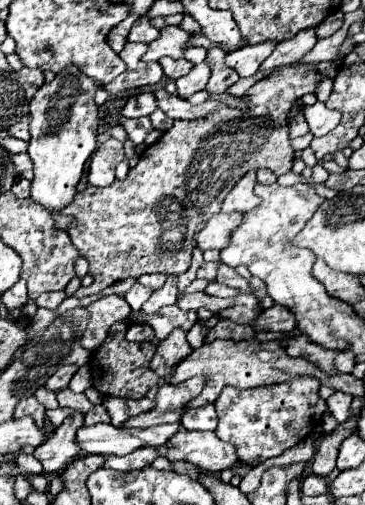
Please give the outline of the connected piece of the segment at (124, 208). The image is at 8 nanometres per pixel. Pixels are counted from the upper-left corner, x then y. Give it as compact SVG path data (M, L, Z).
M295 63L293 67L289 65L273 73L271 77L257 81L247 91L247 111L221 105L211 115L199 121L175 121L173 127L161 135L159 141L143 151L137 167L129 169L125 181L115 181L109 187L89 185L85 191L77 193L73 203L65 209L67 215L73 215L77 219L67 233L79 253L87 257L93 283L87 287L80 286L74 294L75 297L81 299L85 295L99 293L107 285L125 277L137 279L145 273L173 275L187 271L191 265L191 235L197 235L203 229L207 217L213 217L221 209L223 197L249 169L267 167L275 175L291 171L293 149L289 145L287 133L287 111L297 97L315 91L321 79L323 75L317 69L317 63Z

